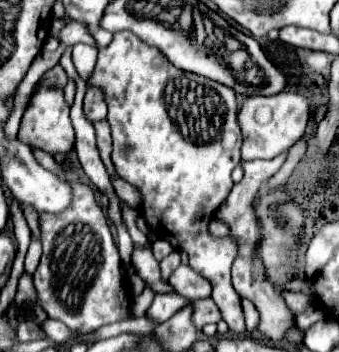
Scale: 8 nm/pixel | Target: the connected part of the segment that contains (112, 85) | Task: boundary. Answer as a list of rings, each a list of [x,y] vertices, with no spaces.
[[[119,31],[113,35],[113,41],[105,49],[99,49],[99,59],[89,83],[103,87],[105,91],[105,101],[109,105],[107,121],[113,135],[111,159],[115,167],[119,167],[119,177],[141,191],[141,215],[145,217],[151,235],[155,239],[169,239],[173,249],[185,251],[189,255],[189,265],[211,281],[211,299],[221,309],[223,321],[229,325],[229,331],[243,335],[245,321],[241,297],[231,285],[231,265],[237,255],[237,241],[231,237],[213,237],[209,233],[211,217],[233,189],[231,171],[241,163],[243,139],[237,123],[237,95],[233,89],[217,81],[195,77],[195,91],[191,93],[195,95],[195,99],[179,105],[179,111],[179,107],[171,103],[171,97],[167,97],[167,85],[173,83],[175,77],[185,77],[185,73],[173,67],[159,49],[139,41],[131,31]]]

